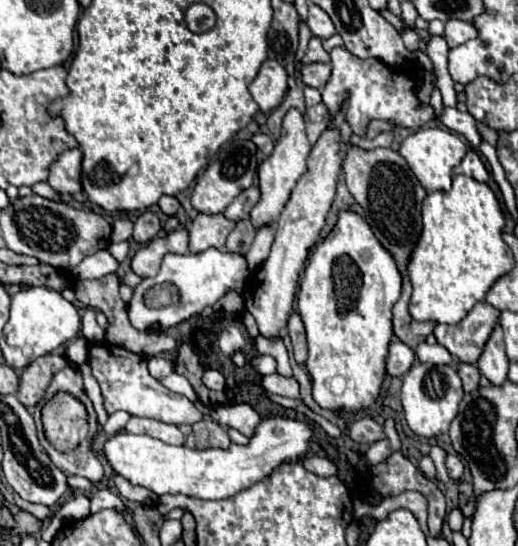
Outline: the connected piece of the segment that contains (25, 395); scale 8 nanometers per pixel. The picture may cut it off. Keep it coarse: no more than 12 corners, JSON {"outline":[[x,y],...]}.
{"outline":[[47,354],[31,362],[19,378],[19,402],[35,406],[51,374],[69,360]]}

